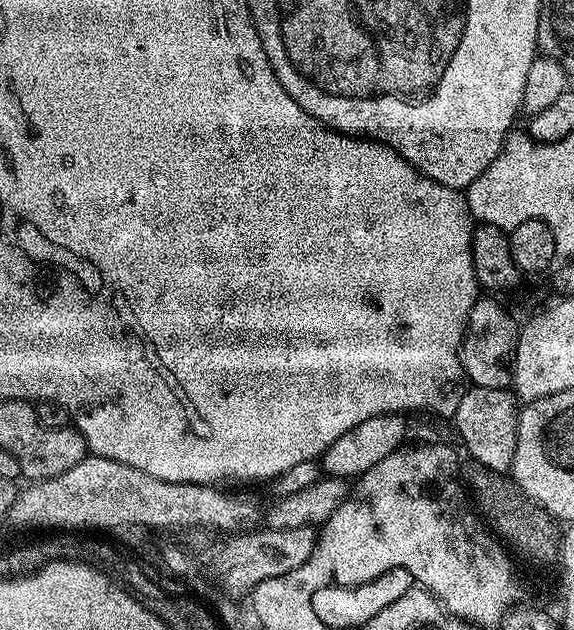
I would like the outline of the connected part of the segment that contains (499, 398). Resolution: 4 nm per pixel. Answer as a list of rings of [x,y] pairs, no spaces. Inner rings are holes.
[[[474,385],[463,391],[461,401],[453,416],[455,427],[467,446],[467,455],[494,471],[512,470],[517,449],[517,429],[521,407],[516,396],[506,387],[485,389]]]

